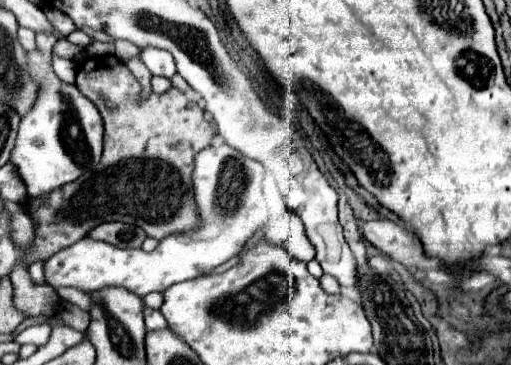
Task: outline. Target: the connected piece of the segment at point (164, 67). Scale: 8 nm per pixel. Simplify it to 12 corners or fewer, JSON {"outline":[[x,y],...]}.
{"outline":[[143,48],[141,60],[153,76],[175,74],[173,56],[159,48]]}

